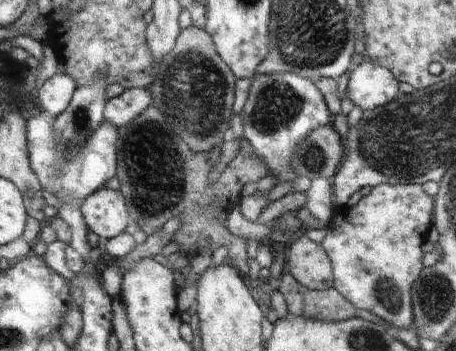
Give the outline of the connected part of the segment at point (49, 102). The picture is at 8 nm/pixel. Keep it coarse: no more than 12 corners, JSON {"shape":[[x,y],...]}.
{"shape":[[58,71],[40,90],[43,109],[61,117],[79,86]]}

